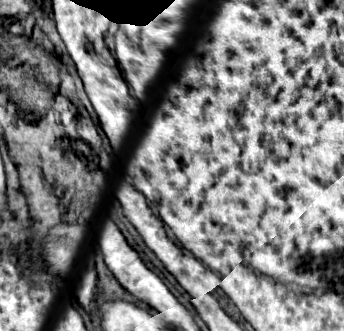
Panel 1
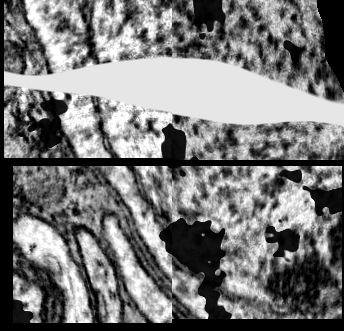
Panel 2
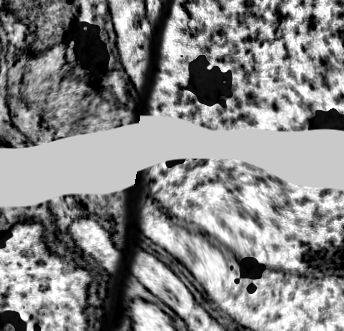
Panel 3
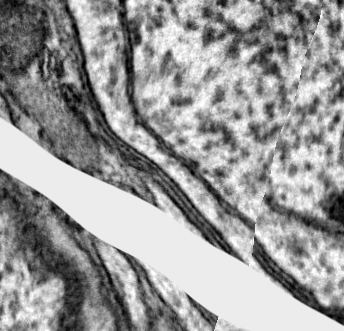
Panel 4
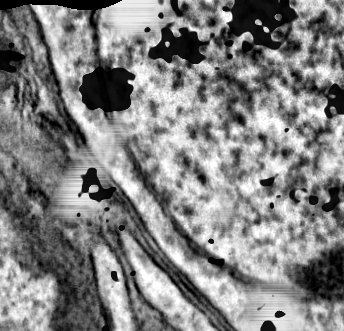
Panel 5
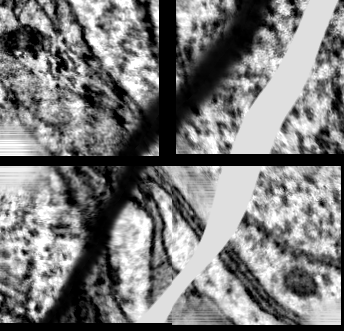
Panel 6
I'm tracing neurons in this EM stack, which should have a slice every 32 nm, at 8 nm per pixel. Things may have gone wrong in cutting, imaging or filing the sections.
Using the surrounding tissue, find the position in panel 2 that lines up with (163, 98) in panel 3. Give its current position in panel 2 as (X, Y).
(158, 175)

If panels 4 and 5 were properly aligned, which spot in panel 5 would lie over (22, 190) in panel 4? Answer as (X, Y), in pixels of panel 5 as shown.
(14, 189)

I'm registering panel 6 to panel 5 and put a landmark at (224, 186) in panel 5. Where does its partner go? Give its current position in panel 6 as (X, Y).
(218, 119)

